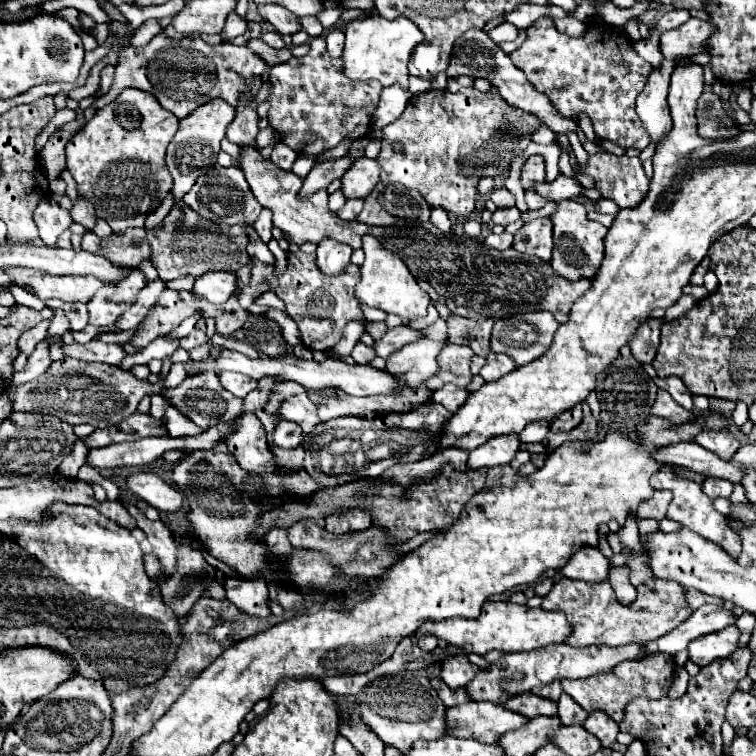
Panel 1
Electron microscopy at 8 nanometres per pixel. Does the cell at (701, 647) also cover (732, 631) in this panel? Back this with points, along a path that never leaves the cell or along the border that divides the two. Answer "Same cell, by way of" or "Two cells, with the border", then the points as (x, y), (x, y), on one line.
Same cell, by way of (714, 641)

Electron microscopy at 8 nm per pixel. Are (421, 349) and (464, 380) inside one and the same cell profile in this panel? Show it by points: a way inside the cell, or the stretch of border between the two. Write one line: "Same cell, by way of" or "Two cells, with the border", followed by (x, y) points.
Two cells, with the border (424, 383), (424, 380), (430, 379), (438, 371), (438, 354), (442, 351), (442, 348), (446, 346), (446, 344), (450, 343)

